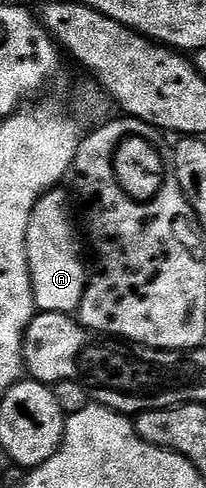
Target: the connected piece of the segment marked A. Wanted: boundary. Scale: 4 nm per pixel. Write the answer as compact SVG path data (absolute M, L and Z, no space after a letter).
M62 188L49 190L36 204L28 220L26 251L35 307L42 312L73 315L86 291L88 266L82 263L82 246L78 243L70 198Z

